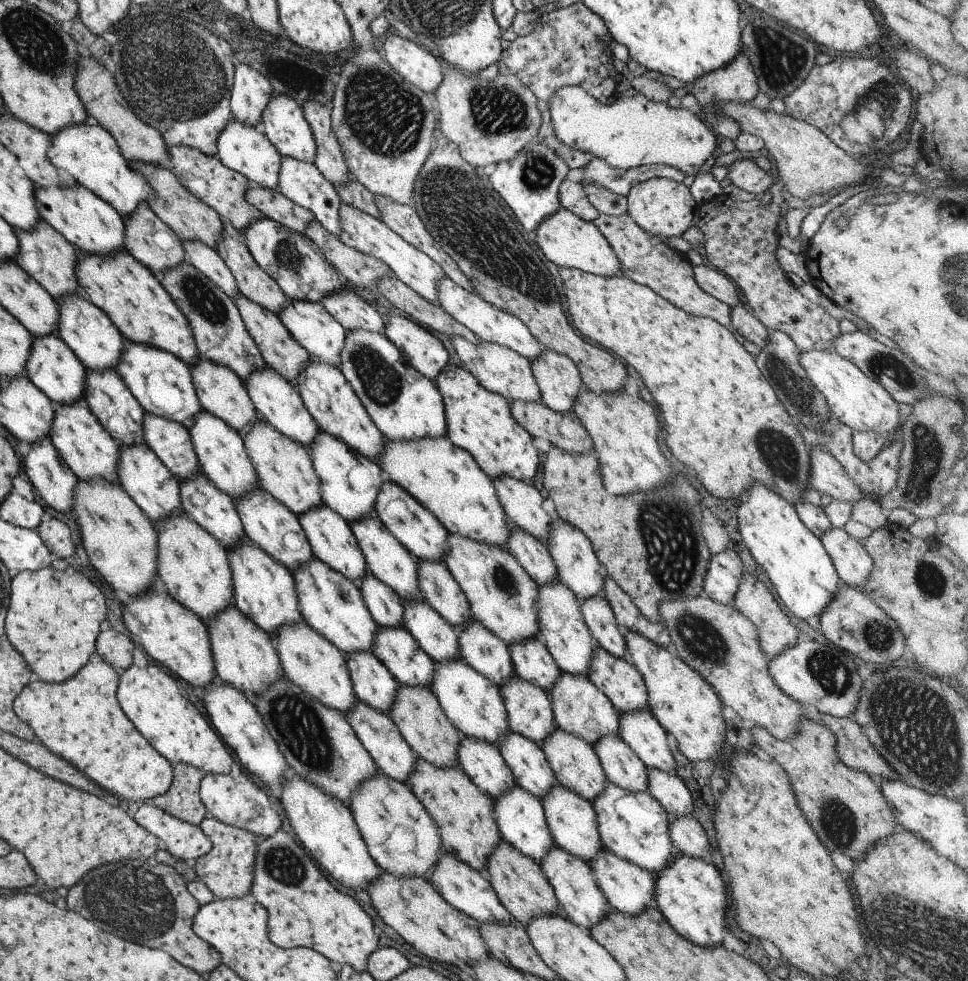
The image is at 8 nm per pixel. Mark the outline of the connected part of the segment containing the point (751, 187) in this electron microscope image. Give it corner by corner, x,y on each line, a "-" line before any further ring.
741,158
728,166
729,180
735,187
748,193
753,193
757,198
767,192
773,183
771,176
754,164
753,159

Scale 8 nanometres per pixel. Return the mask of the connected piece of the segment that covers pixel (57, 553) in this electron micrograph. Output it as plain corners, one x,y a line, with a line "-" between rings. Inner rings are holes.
49,518
45,522
40,522
35,530
51,556
59,559
73,556
75,545
71,543
71,532
63,522

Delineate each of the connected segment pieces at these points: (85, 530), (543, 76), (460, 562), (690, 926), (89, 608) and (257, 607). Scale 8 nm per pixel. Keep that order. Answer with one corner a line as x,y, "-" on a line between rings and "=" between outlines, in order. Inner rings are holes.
77,479
72,511
89,562
118,596
141,596
153,587
152,579
157,575
154,525
117,483
=
576,1
566,8
545,12
537,20
543,24
536,24
539,28
535,28
535,32
545,32
545,40
539,42
517,36
506,50
501,51
501,58
497,64
498,74
511,74
527,86
536,98
540,128
535,140
551,149
565,162
568,169
584,168
594,157
590,153
570,149
558,141
550,120
549,100
558,89
575,84
601,103
615,102
618,99
616,91
620,85
620,78
611,65
612,52
605,54
605,49
610,50
615,43
609,38
609,32
605,30
601,18
590,12
581,2
-
603,42
607,45
606,48
603,47
=
457,534
447,536
443,563
467,598
474,620
507,646
539,637
537,588
508,550
473,542
=
675,851
669,866
665,866
665,870
655,875
654,882
655,908
676,934
695,946
722,944
727,930
725,907
731,903
726,895
727,885
723,883
722,876
713,863
702,858
683,856
=
51,567
35,572
22,571
10,580
10,598
3,635
40,681
55,684
72,678
89,661
95,649
96,637
100,633
99,623
106,618
106,612
101,592
79,572
67,574
=
246,537
241,538
241,540
243,542
239,542
237,546
233,546
231,550
227,551
235,608
271,637
277,636
277,630
281,630
281,626
293,626
295,622
301,624
303,618
298,610
297,592
295,592
296,582
293,581
292,574
281,564
275,562
271,556
267,556
263,550
256,548

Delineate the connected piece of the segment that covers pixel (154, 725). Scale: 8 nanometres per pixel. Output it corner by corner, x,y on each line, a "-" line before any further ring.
153,664
143,668
130,665
125,671
119,672
115,696
121,711
138,734
171,766
182,763
204,774
229,775
231,754
228,748
209,722
187,700
179,685

